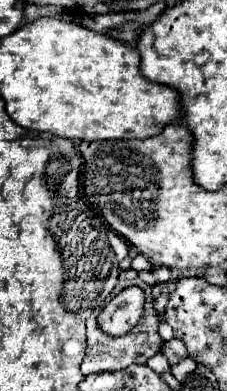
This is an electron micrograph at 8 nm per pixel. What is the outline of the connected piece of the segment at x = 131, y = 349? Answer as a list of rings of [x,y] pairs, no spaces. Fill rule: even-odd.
[[[139,277],[132,280],[119,280],[112,293],[106,298],[106,302],[109,302],[114,296],[116,296],[123,289],[130,286],[139,286],[145,293],[145,307],[144,315],[140,317],[140,323],[128,331],[126,335],[120,335],[120,337],[110,337],[106,335],[100,327],[98,327],[97,316],[102,311],[103,307],[97,307],[92,311],[89,319],[86,322],[86,336],[87,347],[86,357],[84,357],[84,363],[82,363],[82,373],[84,375],[90,375],[90,373],[100,373],[100,371],[116,371],[116,369],[124,369],[132,363],[146,363],[152,355],[156,355],[162,347],[162,339],[158,335],[158,323],[160,323],[160,317],[156,315],[154,311],[154,298],[152,296],[151,288],[144,283]]]

